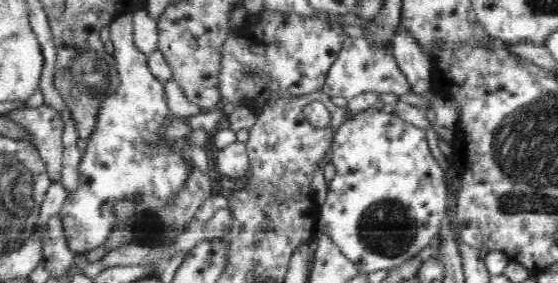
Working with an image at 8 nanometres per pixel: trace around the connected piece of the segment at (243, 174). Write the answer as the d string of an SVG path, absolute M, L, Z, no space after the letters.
M237 141L222 148L217 153L213 164L216 164L219 168L221 177L243 182L247 178L251 167L246 144Z

